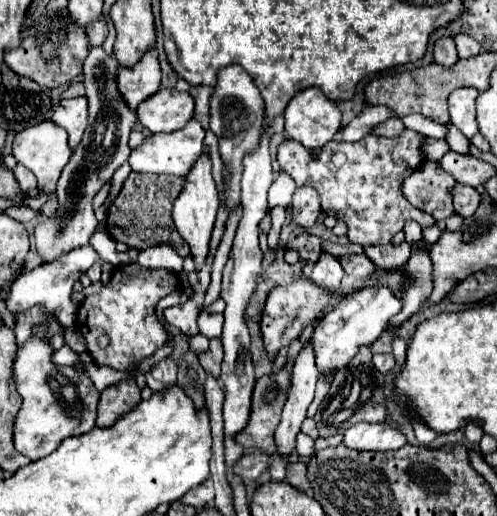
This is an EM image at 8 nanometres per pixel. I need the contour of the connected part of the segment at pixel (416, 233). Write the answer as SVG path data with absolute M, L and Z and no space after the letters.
M406 221L404 225L404 233L406 233L406 241L412 245L418 239L422 239L422 227L416 221Z

